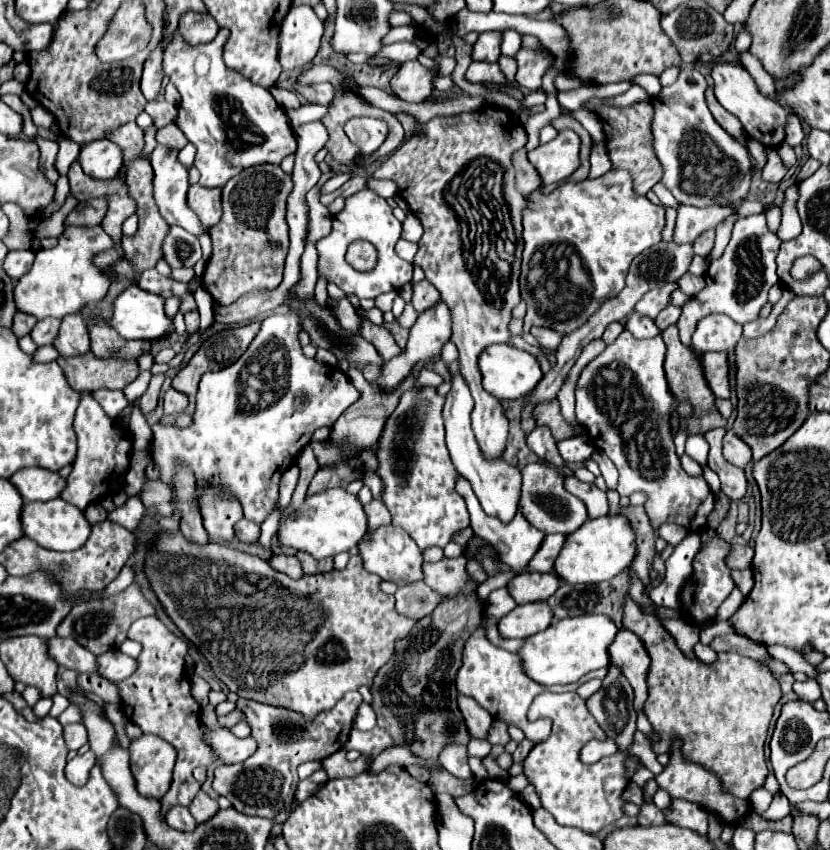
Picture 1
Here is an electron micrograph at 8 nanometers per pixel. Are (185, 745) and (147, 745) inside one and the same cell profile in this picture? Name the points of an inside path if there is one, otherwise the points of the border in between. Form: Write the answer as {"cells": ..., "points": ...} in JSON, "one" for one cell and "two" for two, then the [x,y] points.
{"cells":"two","points":[[144,734],[160,736],[160,738],[169,742],[177,752],[172,785],[168,793],[159,801]]}

